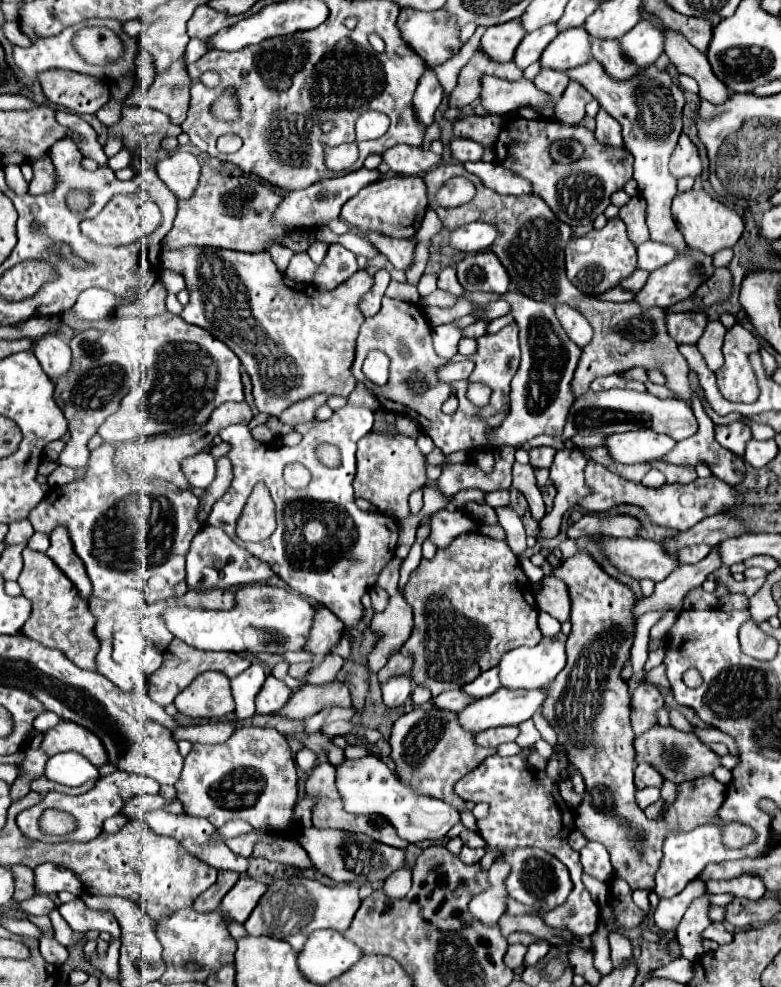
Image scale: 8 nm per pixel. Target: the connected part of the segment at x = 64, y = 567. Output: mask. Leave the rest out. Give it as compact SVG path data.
M57 527L57 531L53 531L51 547L47 549L47 555L73 581L81 599L87 601L89 595L91 595L91 581L87 577L85 565L81 563L81 559L77 559L75 551L73 551L73 545L69 543L69 535L67 535L65 527Z

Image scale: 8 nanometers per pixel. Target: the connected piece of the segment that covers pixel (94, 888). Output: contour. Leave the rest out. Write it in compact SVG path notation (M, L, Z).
M133 819L119 833L101 835L89 843L61 843L61 849L67 853L67 865L75 865L75 875L81 879L85 893L125 897L143 907L155 923L171 911L193 905L193 901L217 879L215 867L209 867L183 851L175 839L158 835L143 819Z

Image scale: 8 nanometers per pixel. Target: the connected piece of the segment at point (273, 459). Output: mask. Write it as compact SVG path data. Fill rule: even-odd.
M345 405L343 409L335 411L333 417L329 421L319 423L319 427L311 429L307 435L303 435L303 441L295 447L271 447L265 443L259 443L253 439L249 428L245 425L231 425L221 430L221 439L229 445L229 461L233 465L233 481L231 487L227 489L227 493L213 505L211 515L209 515L209 525L213 527L221 527L231 539L235 539L235 543L239 543L241 547L245 547L251 555L257 555L259 559L265 559L273 571L297 593L315 599L317 603L323 603L325 607L329 607L337 617L341 617L341 621L347 627L355 627L361 619L363 619L363 603L361 597L375 585L377 581L377 571L381 573L383 567L395 557L395 543L397 543L397 521L393 517L381 515L381 513L367 513L361 511L355 505L355 497L353 497L353 477L355 477L355 451L357 451L357 441L367 435L373 427L373 411L367 407L353 407L353 405ZM319 445L335 445L341 453L341 463L335 469L325 467L319 457L317 457L317 447ZM285 461L297 461L303 463L305 467L311 467L311 483L305 489L293 489L283 481L283 469L285 469ZM257 483L265 483L267 489L271 491L271 499L275 501L275 513L277 513L277 529L273 531L271 537L267 537L261 543L245 543L237 537L235 533L235 525L239 521L239 513L243 511L247 497L251 495L253 487Z

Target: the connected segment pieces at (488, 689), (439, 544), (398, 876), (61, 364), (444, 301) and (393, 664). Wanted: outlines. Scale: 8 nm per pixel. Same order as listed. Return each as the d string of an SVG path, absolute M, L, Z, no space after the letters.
M497 667L493 671L485 671L485 675L479 675L473 683L467 683L463 687L463 691L469 695L469 697L475 697L475 699L481 699L481 697L487 697L491 693L495 693L497 689L501 687L499 679L497 679Z
M441 509L431 516L429 539L437 548L446 548L451 539L455 539L461 533L477 531L475 519L471 519L465 511L447 511Z
M409 867L393 873L393 875L385 881L385 885L383 885L383 893L385 893L389 899L391 899L391 897L393 897L393 899L401 899L401 897L407 895L409 889L411 889L411 869L409 869Z
M59 333L43 335L35 343L33 353L39 359L43 371L51 379L55 379L57 375L63 375L71 367L71 347Z
M437 289L437 291L431 293L429 297L425 297L425 301L427 301L429 305L437 305L437 307L453 307L457 299L453 299L451 295L445 295L445 291Z
M395 653L391 659L389 659L389 663L377 673L377 677L379 677L379 685L383 685L387 679L391 679L391 677L397 677L397 675L403 675L403 673L407 673L411 669L411 659L409 657L403 657L401 653Z

